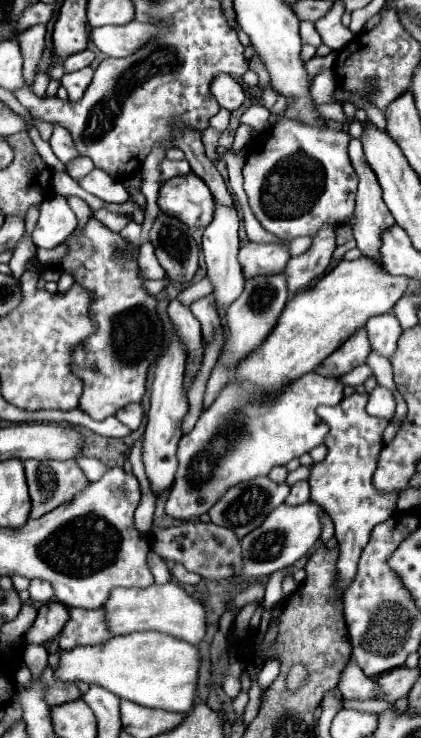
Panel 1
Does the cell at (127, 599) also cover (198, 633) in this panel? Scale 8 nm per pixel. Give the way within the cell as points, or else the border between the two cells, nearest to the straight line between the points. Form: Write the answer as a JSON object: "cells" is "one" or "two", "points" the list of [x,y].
{"cells":"one","points":[[165,611]]}

